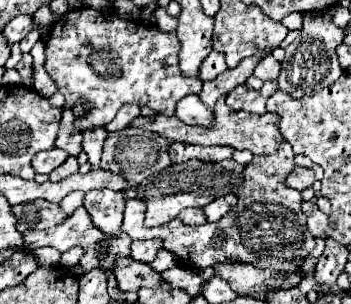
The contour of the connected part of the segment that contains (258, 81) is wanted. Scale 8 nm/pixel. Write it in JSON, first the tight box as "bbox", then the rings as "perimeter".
{"bbox":[245,54,281,90],"perimeter":[[[269,54],[267,58],[263,58],[263,60],[257,64],[257,68],[255,68],[253,74],[247,78],[245,84],[247,84],[249,88],[253,88],[253,90],[259,90],[263,82],[267,82],[267,80],[277,80],[279,70],[281,70],[281,64]]]}

